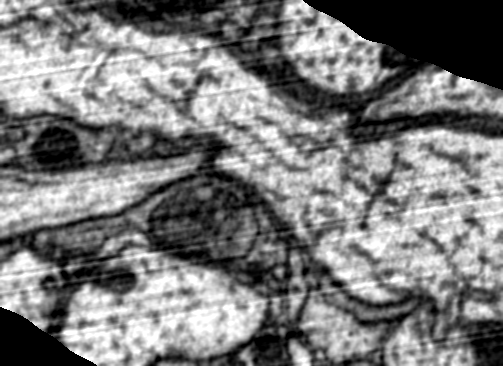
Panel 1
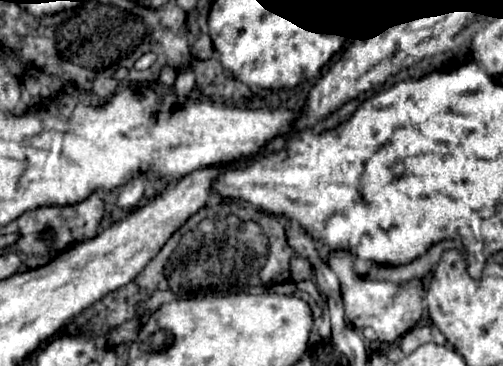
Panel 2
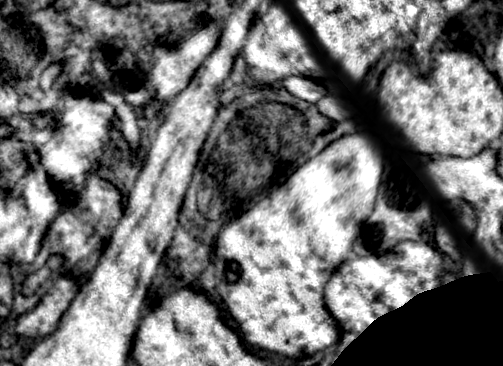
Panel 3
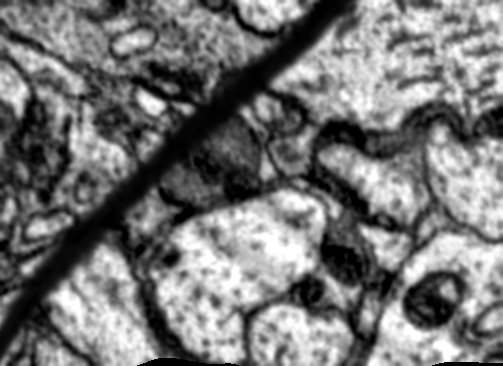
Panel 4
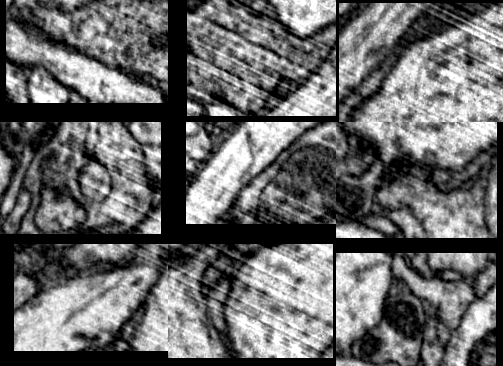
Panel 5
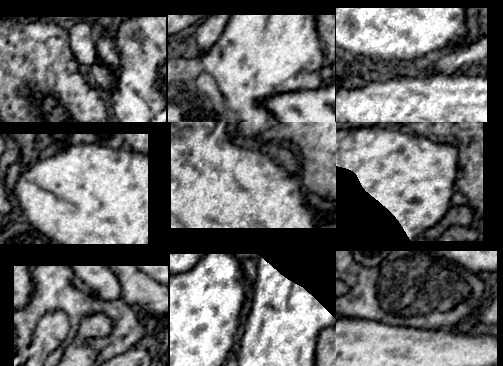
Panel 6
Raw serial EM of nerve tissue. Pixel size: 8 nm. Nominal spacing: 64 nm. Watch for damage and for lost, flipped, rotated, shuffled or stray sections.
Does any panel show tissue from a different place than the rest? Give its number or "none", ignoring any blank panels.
none

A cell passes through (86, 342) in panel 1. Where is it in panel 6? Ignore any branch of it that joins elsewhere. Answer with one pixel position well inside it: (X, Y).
(135, 213)

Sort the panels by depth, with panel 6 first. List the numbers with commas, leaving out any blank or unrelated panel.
6, 5, 4, 3, 2, 1

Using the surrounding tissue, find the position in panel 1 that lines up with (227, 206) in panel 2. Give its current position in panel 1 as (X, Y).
(234, 181)

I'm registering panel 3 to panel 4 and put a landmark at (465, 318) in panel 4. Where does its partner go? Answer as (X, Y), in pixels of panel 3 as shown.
(492, 232)

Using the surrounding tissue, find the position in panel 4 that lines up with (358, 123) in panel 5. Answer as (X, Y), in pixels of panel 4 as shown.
(291, 77)

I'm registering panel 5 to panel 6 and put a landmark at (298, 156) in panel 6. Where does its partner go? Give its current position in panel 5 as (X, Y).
(447, 179)

